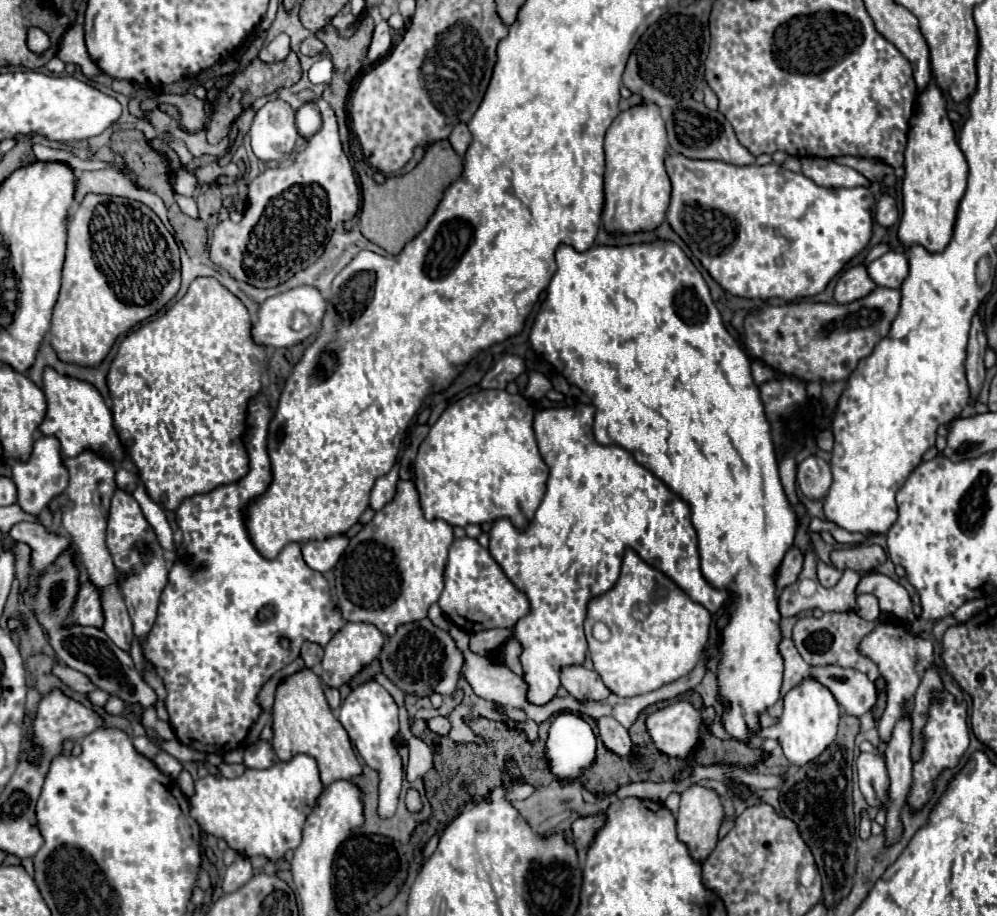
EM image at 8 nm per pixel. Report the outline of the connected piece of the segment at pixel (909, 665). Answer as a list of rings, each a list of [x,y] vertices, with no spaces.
[[[880,623],[870,635],[866,635],[860,643],[860,651],[864,655],[868,655],[880,669],[882,677],[886,679],[886,689],[888,689],[888,705],[886,711],[878,723],[878,733],[880,739],[888,741],[892,727],[896,723],[896,719],[900,719],[904,715],[906,709],[912,709],[912,699],[916,693],[916,687],[924,675],[924,669],[934,665],[934,649],[932,649],[932,641],[930,639],[920,639],[920,637],[912,637],[908,633],[908,625],[888,625],[888,623]]]

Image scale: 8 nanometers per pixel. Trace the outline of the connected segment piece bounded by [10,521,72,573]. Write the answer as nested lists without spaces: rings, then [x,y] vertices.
[[[28,521],[16,523],[10,529],[10,537],[14,541],[22,541],[32,547],[32,565],[36,567],[38,573],[46,569],[72,543],[68,537],[48,533],[40,523],[28,523]]]

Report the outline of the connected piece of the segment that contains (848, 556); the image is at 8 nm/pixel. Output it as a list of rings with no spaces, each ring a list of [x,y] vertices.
[[[860,545],[860,547],[832,551],[830,559],[832,559],[832,565],[840,571],[846,571],[846,569],[870,571],[886,561],[886,553],[880,545]]]

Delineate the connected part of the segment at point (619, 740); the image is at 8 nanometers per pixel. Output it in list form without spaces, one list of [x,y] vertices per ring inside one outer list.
[[[602,717],[596,721],[596,725],[598,725],[598,733],[600,733],[604,747],[612,753],[618,753],[620,757],[626,757],[628,749],[632,747],[632,741],[630,741],[626,727],[622,727],[612,717]]]

